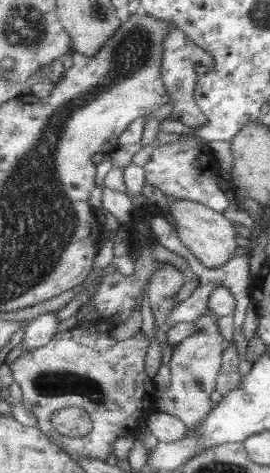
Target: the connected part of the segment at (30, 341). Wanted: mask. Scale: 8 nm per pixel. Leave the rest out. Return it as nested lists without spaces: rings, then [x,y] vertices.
[[[59,311],[47,313],[39,316],[29,323],[24,335],[24,352],[33,352],[41,347],[47,346],[53,342],[53,338],[59,333]]]

